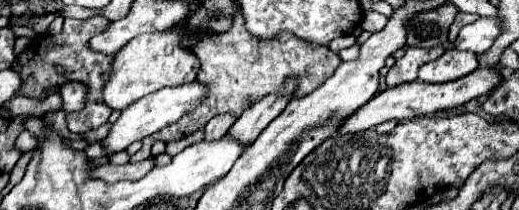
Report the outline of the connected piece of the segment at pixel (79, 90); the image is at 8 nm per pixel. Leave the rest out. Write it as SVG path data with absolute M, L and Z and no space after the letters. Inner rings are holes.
M66 82L66 84L60 86L59 93L62 94L66 112L76 112L76 110L84 108L84 104L86 104L86 84Z

